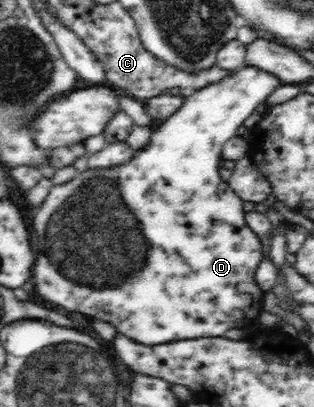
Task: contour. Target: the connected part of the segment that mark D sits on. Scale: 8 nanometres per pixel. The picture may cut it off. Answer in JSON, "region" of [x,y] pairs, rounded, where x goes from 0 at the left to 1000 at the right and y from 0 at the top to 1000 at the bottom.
{"region":[[[783,160],[774,167],[761,167],[742,174],[739,184],[713,189],[697,201],[650,211],[643,219],[615,221],[608,233],[589,238],[573,268],[529,290],[529,297],[510,312],[497,312],[497,322],[475,332],[478,342],[462,351],[462,359],[427,371],[382,405],[344,410],[344,415],[293,415],[283,410],[271,423],[248,423],[242,440],[229,440],[223,450],[166,459],[153,479],[146,479],[146,494],[134,499],[134,509],[108,528],[108,568],[115,568],[121,587],[146,597],[146,607],[131,607],[134,627],[121,627],[124,641],[111,646],[108,661],[115,666],[102,676],[108,695],[115,695],[115,720],[127,720],[140,735],[153,735],[153,740],[166,740],[166,744],[178,744],[191,754],[210,754],[217,764],[248,764],[268,776],[338,789],[338,794],[363,801],[376,818],[395,821],[433,843],[487,853],[561,835],[707,828],[726,808],[783,811],[799,803],[834,762],[834,730],[847,720],[828,710],[822,693],[809,686],[809,666],[815,666],[815,656],[828,651],[838,636],[834,600],[822,592],[822,582],[783,558],[783,543],[777,543],[780,518],[771,518],[771,489],[752,489],[752,472],[726,455],[726,447],[701,440],[701,403],[707,400],[701,391],[707,391],[713,351],[732,337],[752,332],[758,314],[771,312],[777,297],[815,273],[815,263],[841,256],[847,243],[854,243],[854,233],[895,209],[901,209],[898,201],[873,182],[815,162]]]}

